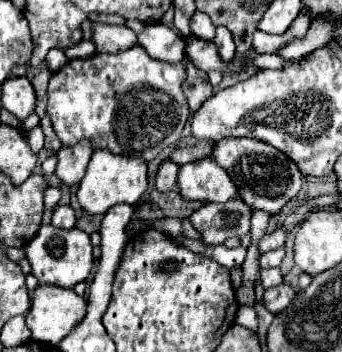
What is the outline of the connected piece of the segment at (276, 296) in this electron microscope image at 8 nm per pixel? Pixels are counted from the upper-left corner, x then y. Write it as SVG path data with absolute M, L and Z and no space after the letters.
M280 284L280 286L268 288L268 290L264 292L264 306L266 306L270 312L278 314L278 312L282 312L282 310L292 302L294 296L296 296L296 292L294 292L288 284Z

